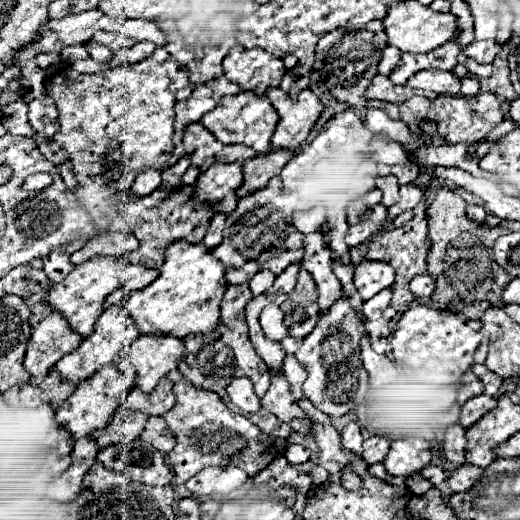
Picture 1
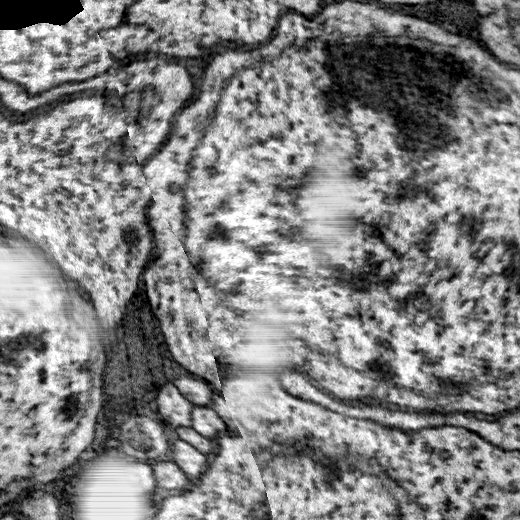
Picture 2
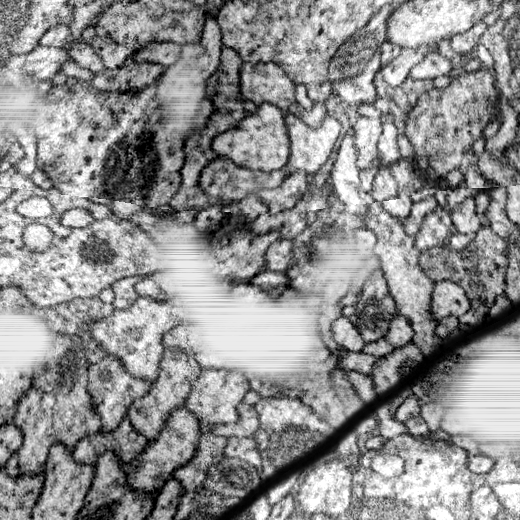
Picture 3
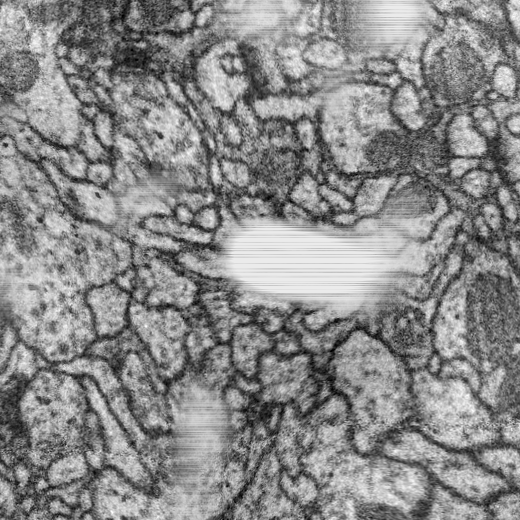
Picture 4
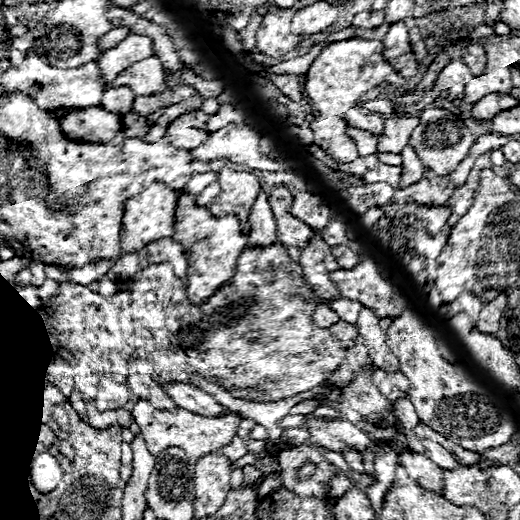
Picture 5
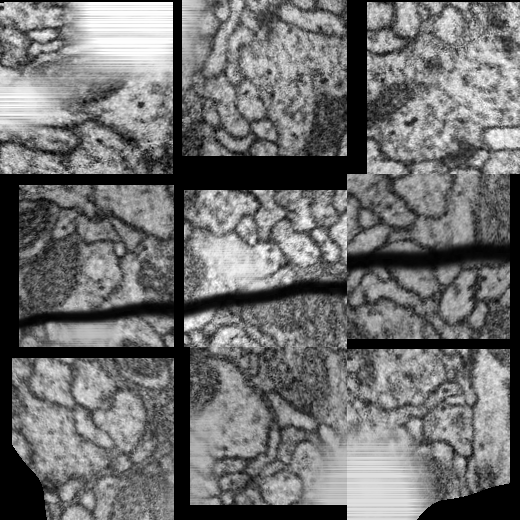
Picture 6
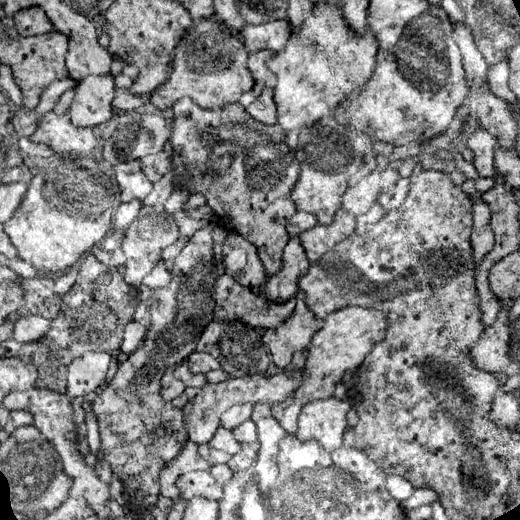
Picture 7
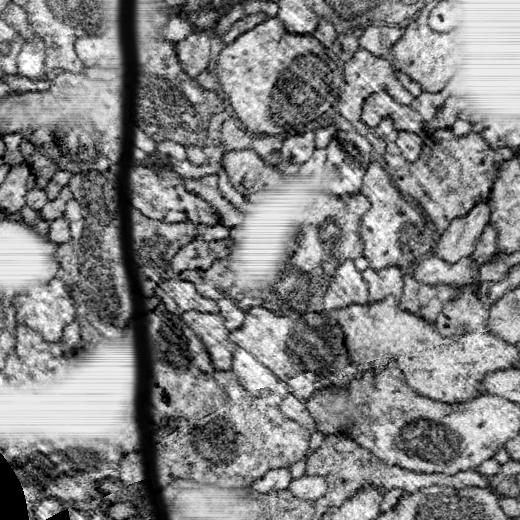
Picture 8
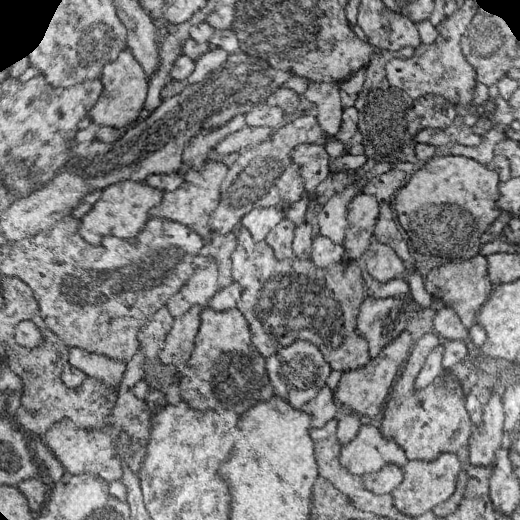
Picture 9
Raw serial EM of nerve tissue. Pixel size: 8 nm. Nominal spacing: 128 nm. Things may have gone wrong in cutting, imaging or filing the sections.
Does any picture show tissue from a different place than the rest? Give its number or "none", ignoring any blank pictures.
2

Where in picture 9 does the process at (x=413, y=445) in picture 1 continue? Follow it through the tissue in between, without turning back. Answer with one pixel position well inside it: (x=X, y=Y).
(x=464, y=284)

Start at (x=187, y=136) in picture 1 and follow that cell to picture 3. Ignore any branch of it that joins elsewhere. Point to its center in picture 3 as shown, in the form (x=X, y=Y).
(x=222, y=180)

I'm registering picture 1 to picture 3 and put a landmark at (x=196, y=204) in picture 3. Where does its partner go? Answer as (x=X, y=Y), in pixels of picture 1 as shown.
(x=177, y=178)

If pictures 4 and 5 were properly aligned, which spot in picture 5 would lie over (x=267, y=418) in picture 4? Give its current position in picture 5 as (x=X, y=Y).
(x=348, y=326)

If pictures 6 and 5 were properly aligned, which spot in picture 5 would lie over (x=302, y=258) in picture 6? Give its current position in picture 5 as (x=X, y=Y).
(x=294, y=204)

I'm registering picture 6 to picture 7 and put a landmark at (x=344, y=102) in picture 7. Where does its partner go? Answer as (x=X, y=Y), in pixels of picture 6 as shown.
(x=124, y=156)

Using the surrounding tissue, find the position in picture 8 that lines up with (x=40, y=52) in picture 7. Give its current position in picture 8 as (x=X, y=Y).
(x=445, y=59)

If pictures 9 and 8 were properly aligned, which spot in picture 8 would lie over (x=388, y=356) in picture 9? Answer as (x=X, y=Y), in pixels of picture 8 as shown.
(x=377, y=183)

